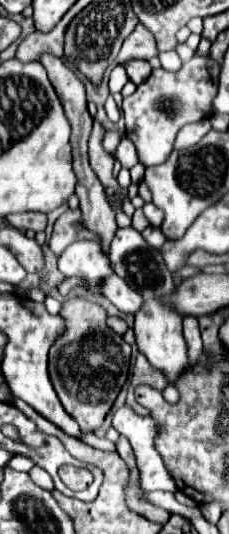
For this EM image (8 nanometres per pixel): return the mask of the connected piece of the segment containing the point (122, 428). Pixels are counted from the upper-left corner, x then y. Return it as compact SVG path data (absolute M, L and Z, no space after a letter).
M125 404L115 410L113 428L123 434L133 446L141 472L141 488L145 492L177 492L177 486L169 476L161 454L155 450L155 438L161 434L161 426L151 416L139 416L131 406Z

